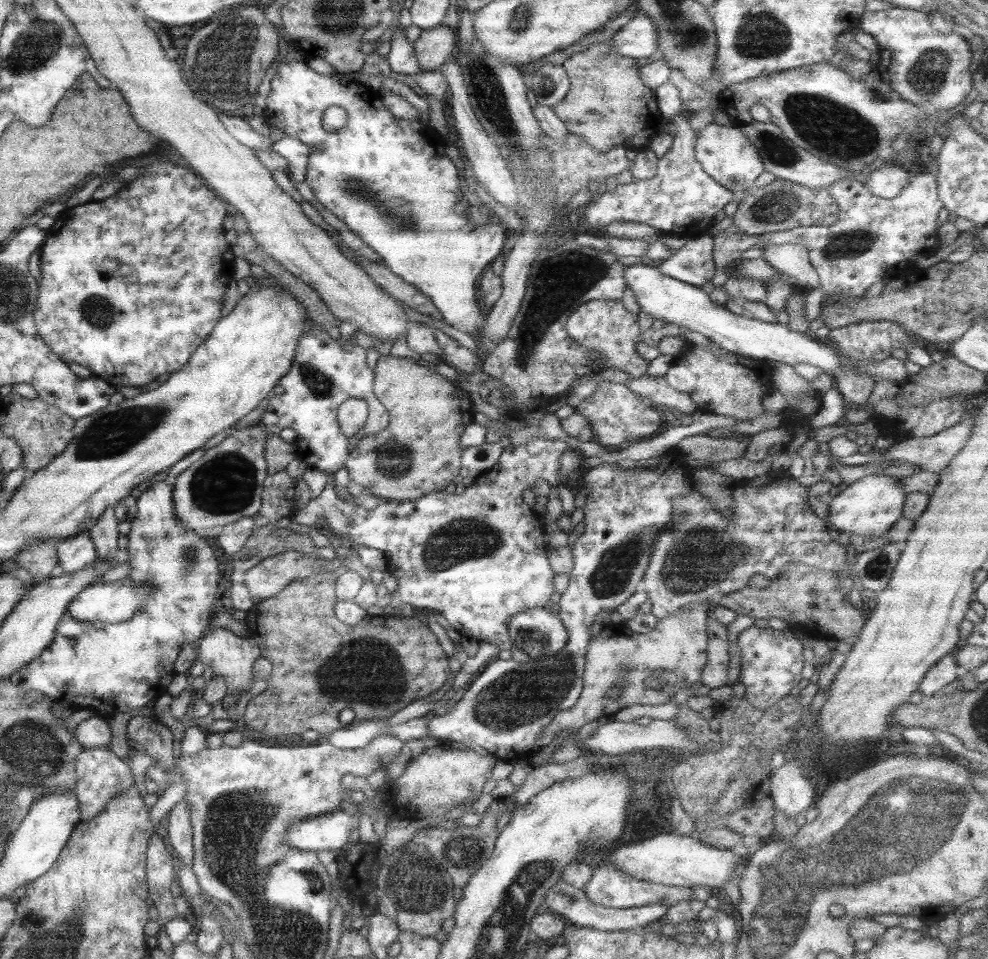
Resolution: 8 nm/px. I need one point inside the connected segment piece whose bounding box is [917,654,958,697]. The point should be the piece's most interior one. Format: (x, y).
(942, 673)

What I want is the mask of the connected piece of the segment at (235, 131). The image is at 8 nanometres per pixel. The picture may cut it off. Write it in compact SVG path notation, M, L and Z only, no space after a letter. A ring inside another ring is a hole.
M217 112L217 120L223 124L223 128L225 128L239 144L251 150L253 150L253 148L258 150L273 150L273 142L269 140L268 136L259 136L257 132L253 132L253 129L248 125L247 119L235 116L234 113L227 114Z

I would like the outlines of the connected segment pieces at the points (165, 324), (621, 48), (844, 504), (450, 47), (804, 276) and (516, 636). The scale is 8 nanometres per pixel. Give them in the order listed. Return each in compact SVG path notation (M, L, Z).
M155 162L143 168L143 172L131 180L129 184L123 186L119 194L113 198L105 198L101 202L91 202L75 208L65 208L61 216L53 222L49 228L51 234L47 234L45 242L39 247L41 254L39 256L39 280L37 286L37 303L33 311L33 326L35 332L41 341L48 347L48 350L63 362L73 362L89 370L91 376L103 380L109 386L131 386L139 387L147 382L156 380L159 374L165 372L173 373L179 370L191 354L194 354L195 348L198 348L210 334L211 328L215 326L221 318L221 302L225 288L230 284L231 271L233 267L234 254L230 246L223 238L224 228L223 219L228 215L229 207L223 203L218 196L207 188L207 185L196 174L186 168L173 166L169 162Z
M641 12L623 24L607 42L607 45L619 55L639 59L653 54L657 49L657 35L653 23Z
M867 475L848 484L827 502L828 514L824 518L826 528L834 528L845 540L850 534L859 536L883 536L883 533L901 517L905 492L899 480L891 475Z
M442 24L423 30L412 42L419 71L438 69L453 54L457 47L455 30Z
M786 243L781 245L765 244L761 246L762 259L772 266L780 275L780 281L786 281L791 286L807 287L811 289L818 288L818 277L814 268L808 259L808 253L803 249L803 246Z
M544 607L519 611L509 619L505 633L511 640L510 659L515 662L553 656L567 640L559 617Z

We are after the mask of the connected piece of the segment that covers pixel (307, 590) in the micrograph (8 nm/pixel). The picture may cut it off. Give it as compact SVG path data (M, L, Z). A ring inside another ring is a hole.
M318 571L303 579L295 579L275 596L261 600L245 611L243 621L247 638L256 642L261 658L269 660L271 678L266 689L248 701L241 713L240 724L259 730L263 735L299 735L306 730L328 734L343 727L338 720L341 710L351 710L355 715L353 725L363 720L387 720L411 702L436 692L445 683L450 671L448 658L426 623L415 617L397 618L383 614L365 616L353 626L339 622L333 610L335 578L334 572ZM285 680L291 684L293 692L309 694L283 694L285 698L281 698L281 692L285 692Z

